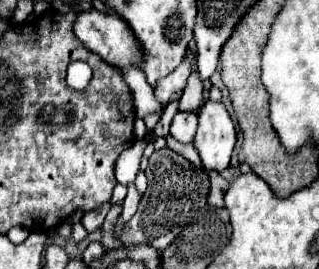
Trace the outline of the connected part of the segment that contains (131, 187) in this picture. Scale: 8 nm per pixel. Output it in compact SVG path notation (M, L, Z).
M129 183L127 185L127 197L123 201L123 211L121 211L121 219L123 221L129 221L135 215L135 209L137 209L139 201L141 201L141 193L137 191L135 183Z

